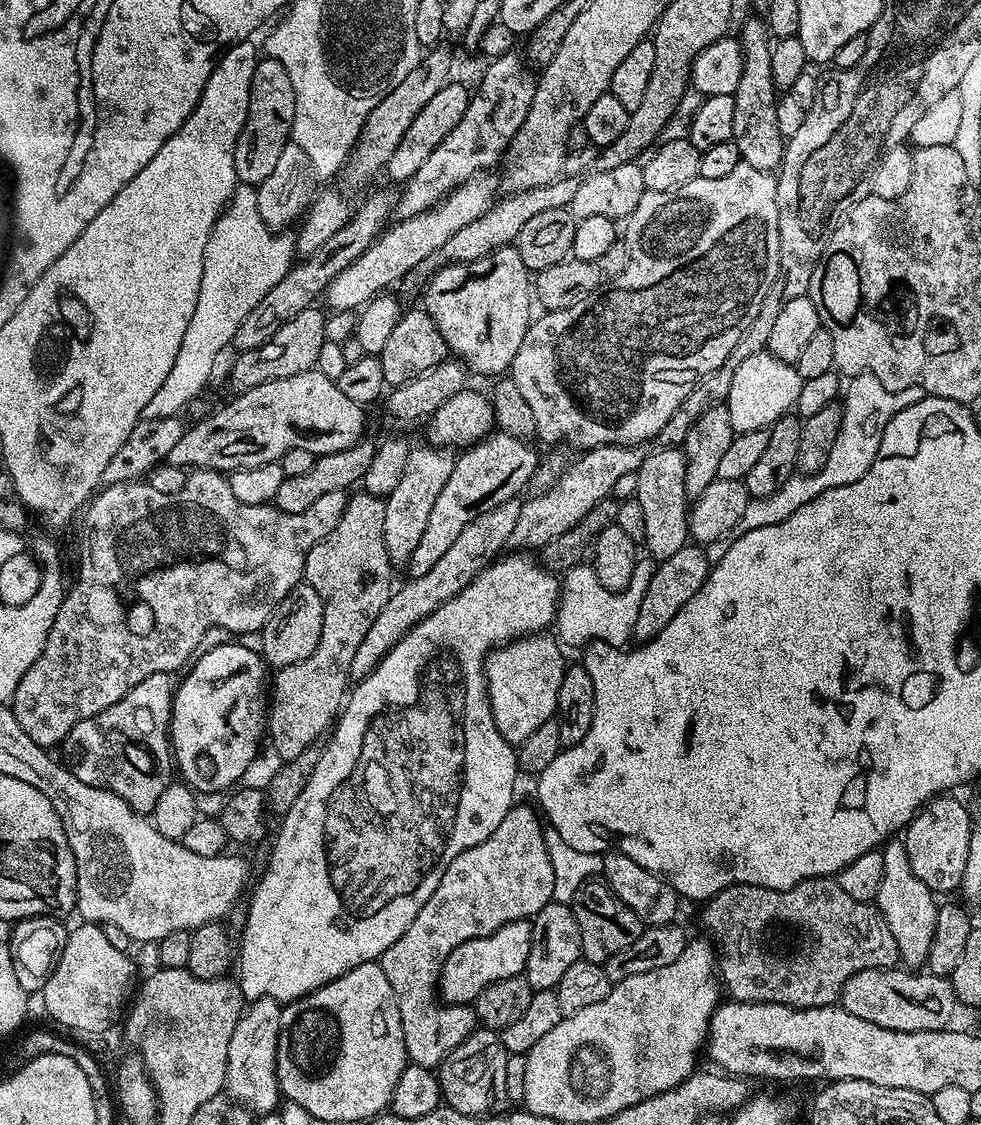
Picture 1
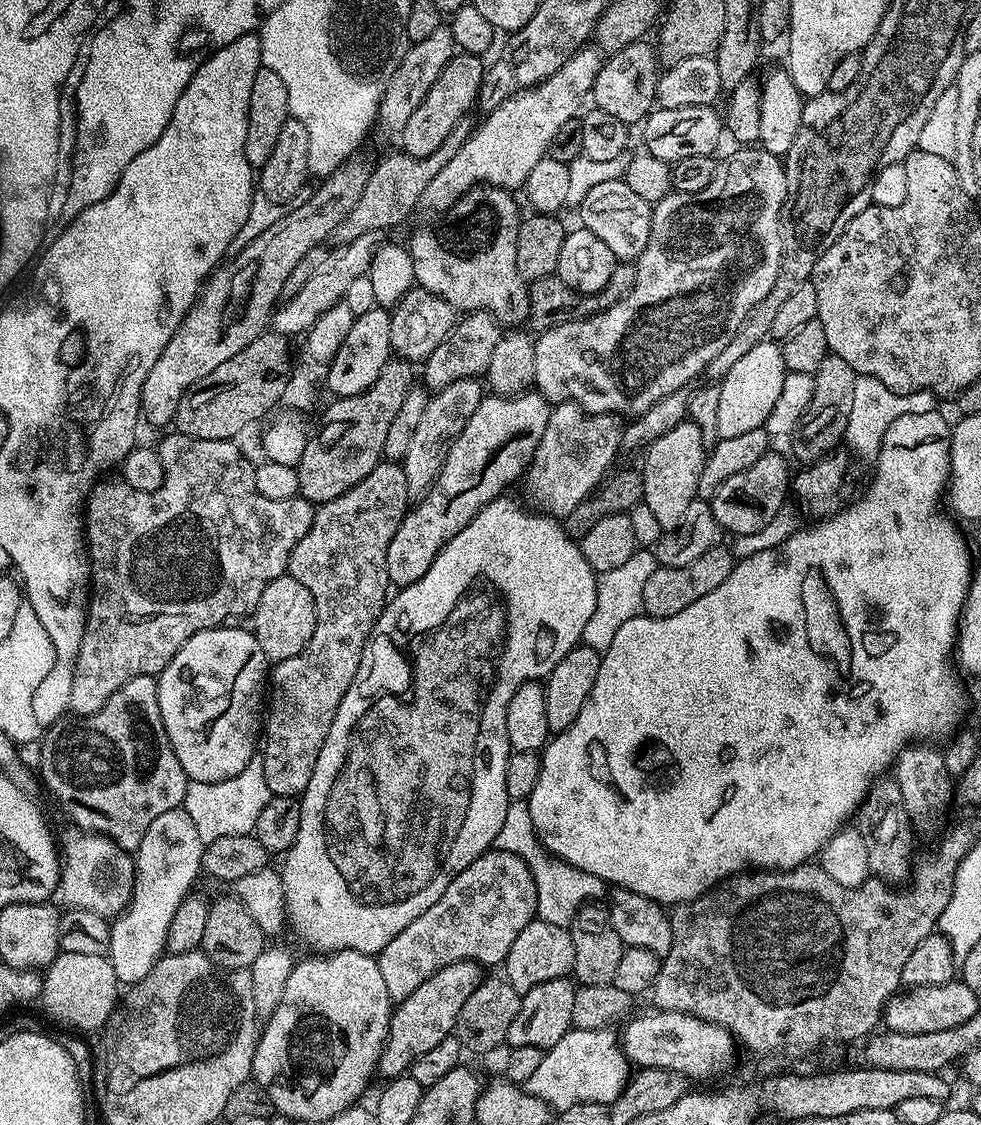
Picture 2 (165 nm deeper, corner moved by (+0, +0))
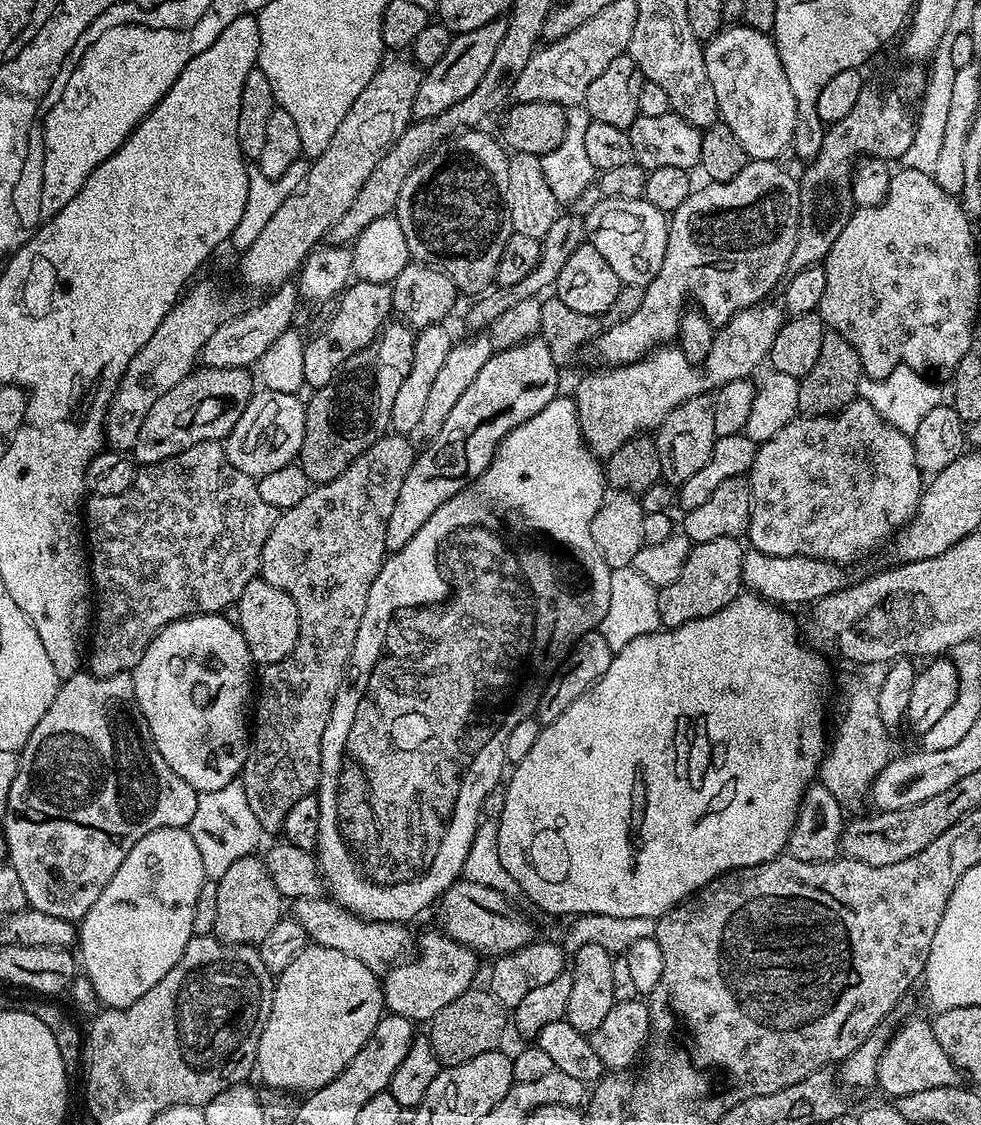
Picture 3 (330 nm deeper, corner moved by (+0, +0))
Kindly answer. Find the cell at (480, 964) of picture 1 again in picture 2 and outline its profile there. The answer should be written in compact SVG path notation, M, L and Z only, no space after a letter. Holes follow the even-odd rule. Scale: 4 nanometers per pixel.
M459 960L426 978L426 982L422 982L422 986L418 986L410 998L399 1001L393 1007L392 1021L388 1024L388 1036L384 1040L378 1065L379 1075L384 1075L384 1078L405 1075L412 1063L426 1054L426 1050L434 1050L438 1042L453 1035L458 1014L462 1006L466 1006L466 998L474 994L485 976L485 969L476 961Z

